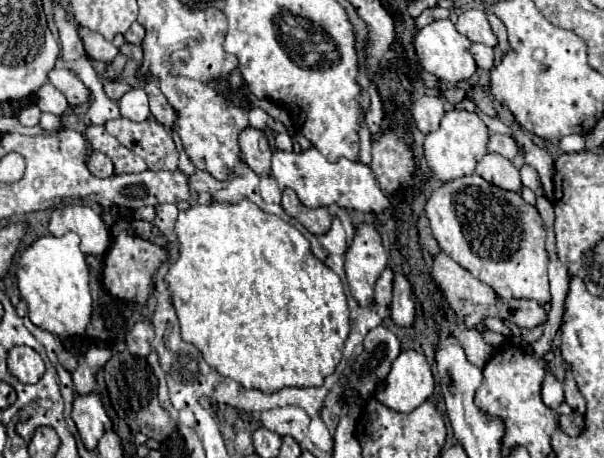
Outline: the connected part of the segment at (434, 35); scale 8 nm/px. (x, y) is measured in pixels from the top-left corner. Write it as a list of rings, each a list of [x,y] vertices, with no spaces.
[[[438,19],[432,21],[430,25],[422,27],[416,35],[414,35],[414,47],[416,47],[416,55],[422,63],[422,69],[436,75],[440,81],[446,83],[458,83],[458,81],[466,81],[474,75],[476,71],[476,63],[474,57],[470,53],[470,41],[460,35],[454,27],[454,23],[450,19]]]

